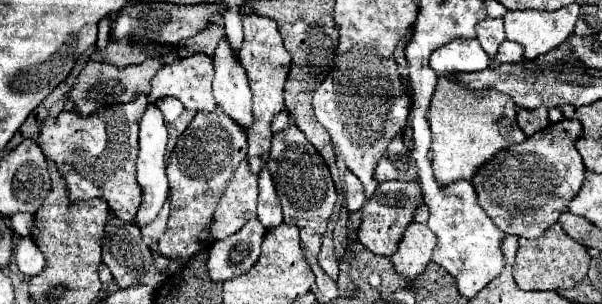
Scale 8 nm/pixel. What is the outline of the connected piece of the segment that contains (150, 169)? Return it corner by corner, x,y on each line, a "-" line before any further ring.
150,104
140,120
140,134
138,134
138,162
136,162
136,180
142,188
142,202
138,208
138,216
136,216
136,224
144,226
150,224
158,212
164,206
164,200
168,198
168,178
166,178
166,162
164,162
164,150
166,150
166,142
168,142
168,130
166,130
166,122
160,114
160,110
156,110
154,104

